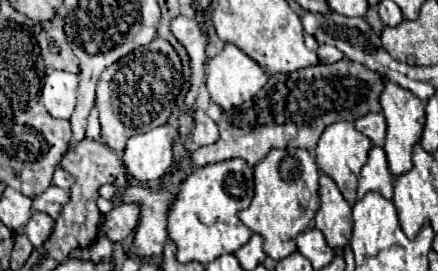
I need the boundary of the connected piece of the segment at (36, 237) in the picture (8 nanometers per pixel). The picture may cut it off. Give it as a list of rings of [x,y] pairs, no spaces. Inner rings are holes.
[[[33,212],[31,220],[23,228],[33,246],[41,246],[49,238],[51,230],[53,230],[53,218],[47,216],[45,212]]]

